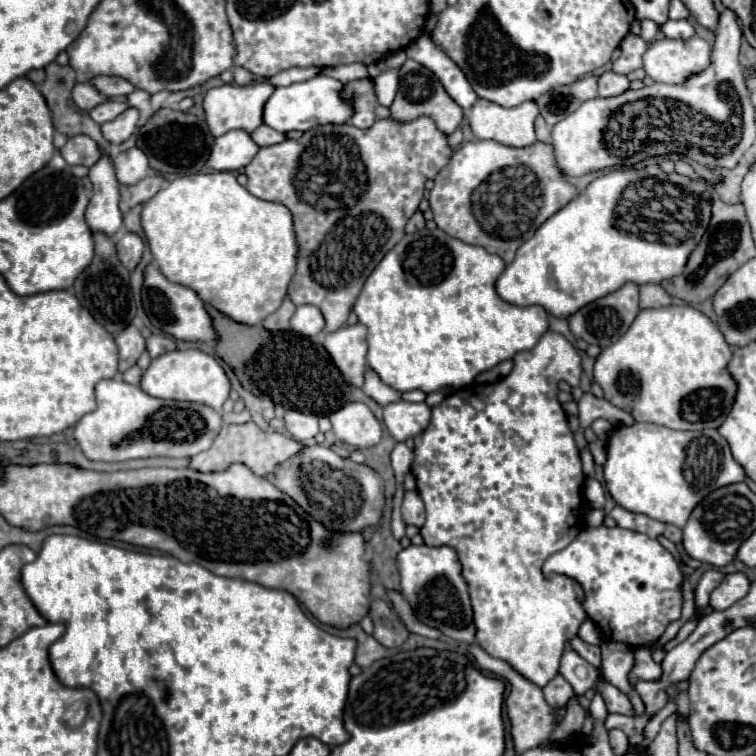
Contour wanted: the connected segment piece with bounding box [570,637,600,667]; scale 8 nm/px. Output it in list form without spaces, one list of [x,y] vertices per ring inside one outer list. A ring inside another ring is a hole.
[[[580,637],[572,639],[570,645],[572,645],[572,649],[574,649],[580,657],[584,657],[588,663],[592,663],[594,667],[600,667],[600,647],[596,647],[596,645],[586,645]]]

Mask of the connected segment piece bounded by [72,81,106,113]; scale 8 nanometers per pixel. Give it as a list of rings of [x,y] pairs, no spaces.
[[[76,83],[74,91],[72,91],[72,101],[76,103],[76,107],[84,113],[88,113],[90,109],[94,109],[96,105],[104,103],[106,99],[102,99],[102,95],[98,95],[98,91],[94,91],[94,87],[90,87],[90,83]]]

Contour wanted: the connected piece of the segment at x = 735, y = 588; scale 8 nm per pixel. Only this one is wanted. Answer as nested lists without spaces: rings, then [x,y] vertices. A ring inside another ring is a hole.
[[[730,573],[726,575],[726,579],[712,591],[710,595],[710,607],[714,611],[724,611],[728,607],[732,607],[738,599],[742,599],[746,595],[746,591],[750,589],[750,581],[744,573]]]

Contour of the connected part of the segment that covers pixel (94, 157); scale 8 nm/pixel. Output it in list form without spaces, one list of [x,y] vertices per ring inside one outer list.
[[[86,135],[68,139],[66,145],[60,149],[60,153],[68,165],[86,165],[86,167],[92,167],[102,157],[102,151],[96,145],[96,141],[92,141]]]

